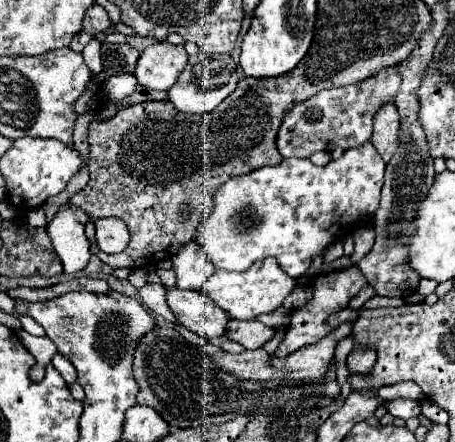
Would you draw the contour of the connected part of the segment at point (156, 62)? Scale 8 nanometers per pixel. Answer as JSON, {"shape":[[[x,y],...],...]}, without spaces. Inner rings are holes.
{"shape":[[[157,42],[145,48],[133,76],[145,88],[169,90],[177,82],[185,64],[187,64],[187,52],[183,46]]]}

